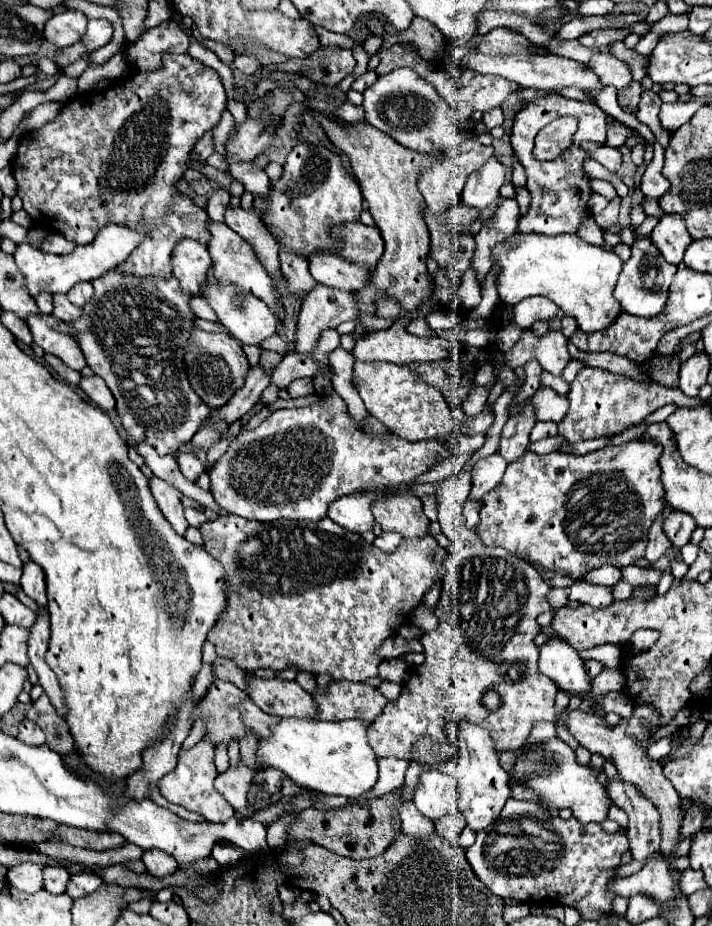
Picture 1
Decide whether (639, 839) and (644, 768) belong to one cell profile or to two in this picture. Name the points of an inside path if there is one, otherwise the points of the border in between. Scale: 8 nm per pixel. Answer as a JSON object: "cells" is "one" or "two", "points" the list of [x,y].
{"cells":"two","points":[[618,776],[636,785],[638,790],[641,790],[641,793],[658,809],[661,816],[661,844],[659,852]]}

